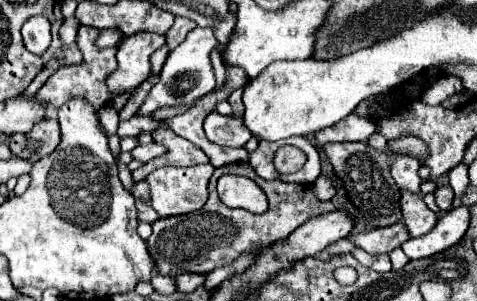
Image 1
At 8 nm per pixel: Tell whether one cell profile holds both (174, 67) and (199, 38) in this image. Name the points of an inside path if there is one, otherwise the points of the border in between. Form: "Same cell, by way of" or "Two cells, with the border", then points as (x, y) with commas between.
Same cell, by way of (185, 50)

